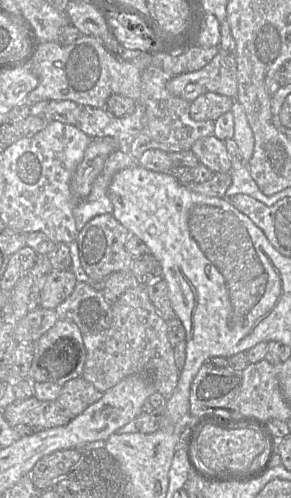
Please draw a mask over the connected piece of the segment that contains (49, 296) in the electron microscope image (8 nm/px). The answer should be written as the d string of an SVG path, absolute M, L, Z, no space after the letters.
M71 269L52 271L41 291L39 307L56 309L73 292L77 279Z

